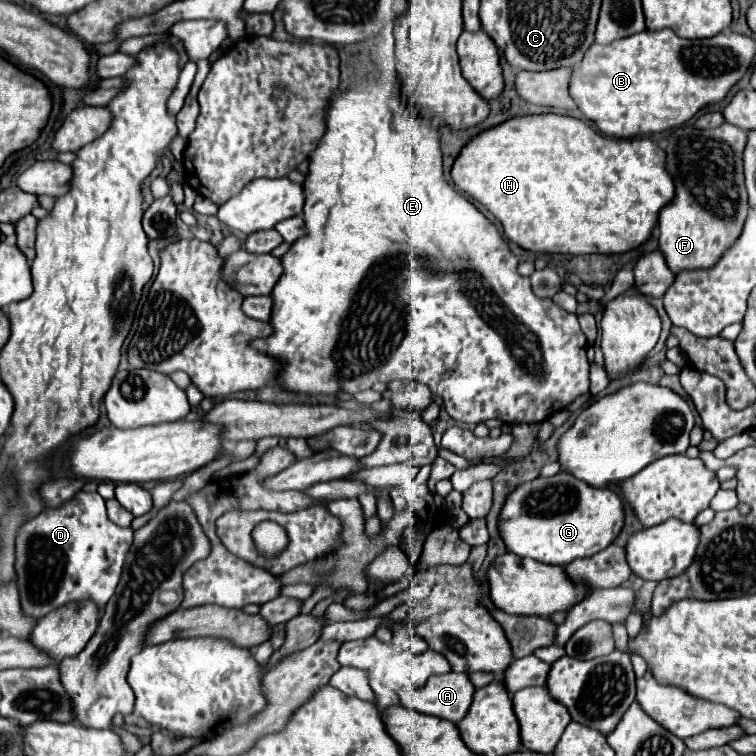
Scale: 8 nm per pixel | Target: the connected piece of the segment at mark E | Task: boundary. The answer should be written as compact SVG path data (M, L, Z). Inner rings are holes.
M383 74L379 80L361 82L353 90L337 94L331 100L325 120L327 132L309 158L309 174L303 184L307 196L303 218L309 234L293 242L291 250L281 258L283 274L271 294L275 300L271 314L271 326L275 326L275 332L269 338L255 340L251 346L283 362L277 382L295 392L335 396L343 390L357 394L361 390L369 390L375 382L387 384L397 378L415 380L427 384L433 394L439 394L445 402L447 414L457 422L479 424L497 418L505 424L539 424L551 414L561 412L577 396L589 394L589 360L585 356L587 338L583 336L575 314L565 312L553 304L551 298L537 298L533 294L529 278L517 274L517 258L509 250L499 230L467 198L447 184L441 170L437 130L427 120L409 116L409 108L405 108L405 102L401 100L399 80L387 82L387 78L389 76Z

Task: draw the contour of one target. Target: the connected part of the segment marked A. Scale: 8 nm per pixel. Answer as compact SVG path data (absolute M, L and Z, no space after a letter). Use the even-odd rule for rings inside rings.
M441 674L431 676L425 686L399 692L403 704L415 708L417 712L437 716L443 720L457 722L467 714L467 708L473 700L473 684L469 682L467 674Z

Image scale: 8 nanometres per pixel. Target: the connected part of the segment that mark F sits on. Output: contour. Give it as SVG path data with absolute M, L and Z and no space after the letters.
M683 124L675 128L669 136L667 146L667 170L675 180L675 200L661 210L659 216L659 248L665 256L665 262L673 274L683 270L709 270L713 268L723 254L737 242L741 236L747 210L749 196L743 182L743 150L747 144L747 132L741 128L733 128L731 124L721 124L713 130L697 130L691 124Z

